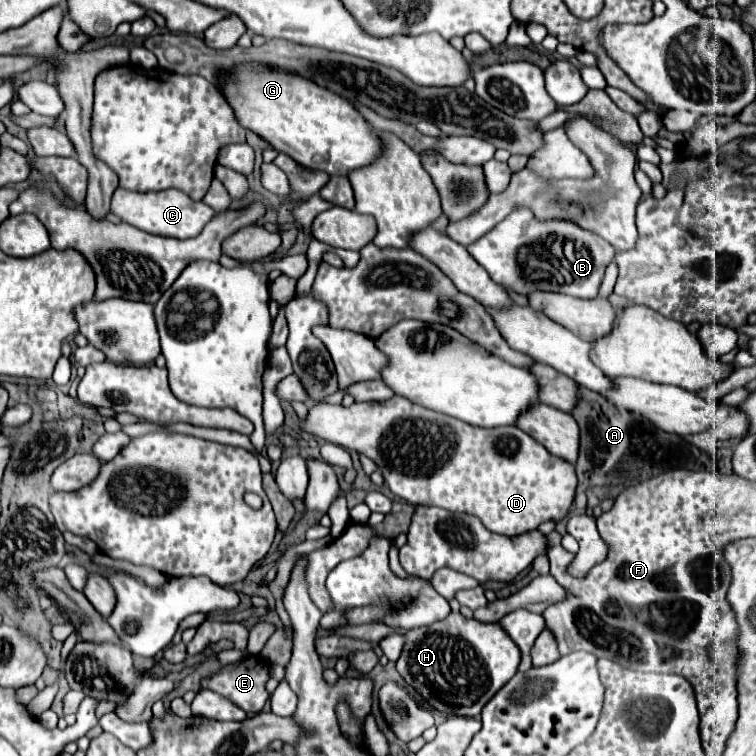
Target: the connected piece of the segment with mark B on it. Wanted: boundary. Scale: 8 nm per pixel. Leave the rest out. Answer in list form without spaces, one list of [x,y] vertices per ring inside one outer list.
[[[515,208],[503,222],[499,222],[491,232],[483,234],[479,240],[467,246],[469,254],[487,270],[491,280],[501,286],[507,286],[523,296],[533,290],[545,292],[561,292],[575,298],[595,298],[599,292],[599,284],[603,280],[607,264],[615,256],[615,248],[603,240],[601,236],[587,232],[579,224],[571,220],[537,220],[529,208]]]

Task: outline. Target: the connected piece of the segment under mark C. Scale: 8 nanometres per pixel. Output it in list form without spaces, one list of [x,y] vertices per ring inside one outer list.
[[[117,188],[111,198],[111,212],[119,216],[123,222],[145,230],[149,234],[173,236],[173,238],[193,238],[215,214],[207,204],[191,200],[181,190],[161,190],[161,192],[131,192]]]

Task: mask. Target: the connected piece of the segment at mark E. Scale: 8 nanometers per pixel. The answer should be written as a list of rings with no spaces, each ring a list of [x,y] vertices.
[[[249,656],[223,666],[209,678],[203,678],[201,688],[221,694],[247,714],[257,714],[269,700],[265,687],[268,679],[269,662],[261,656]]]

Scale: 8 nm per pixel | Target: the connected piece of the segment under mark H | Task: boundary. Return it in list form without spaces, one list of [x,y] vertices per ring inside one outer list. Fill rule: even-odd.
[[[451,612],[445,620],[407,630],[395,668],[435,710],[479,716],[481,708],[517,672],[519,662],[519,648],[497,622],[483,624],[475,618],[465,618],[461,612]]]

